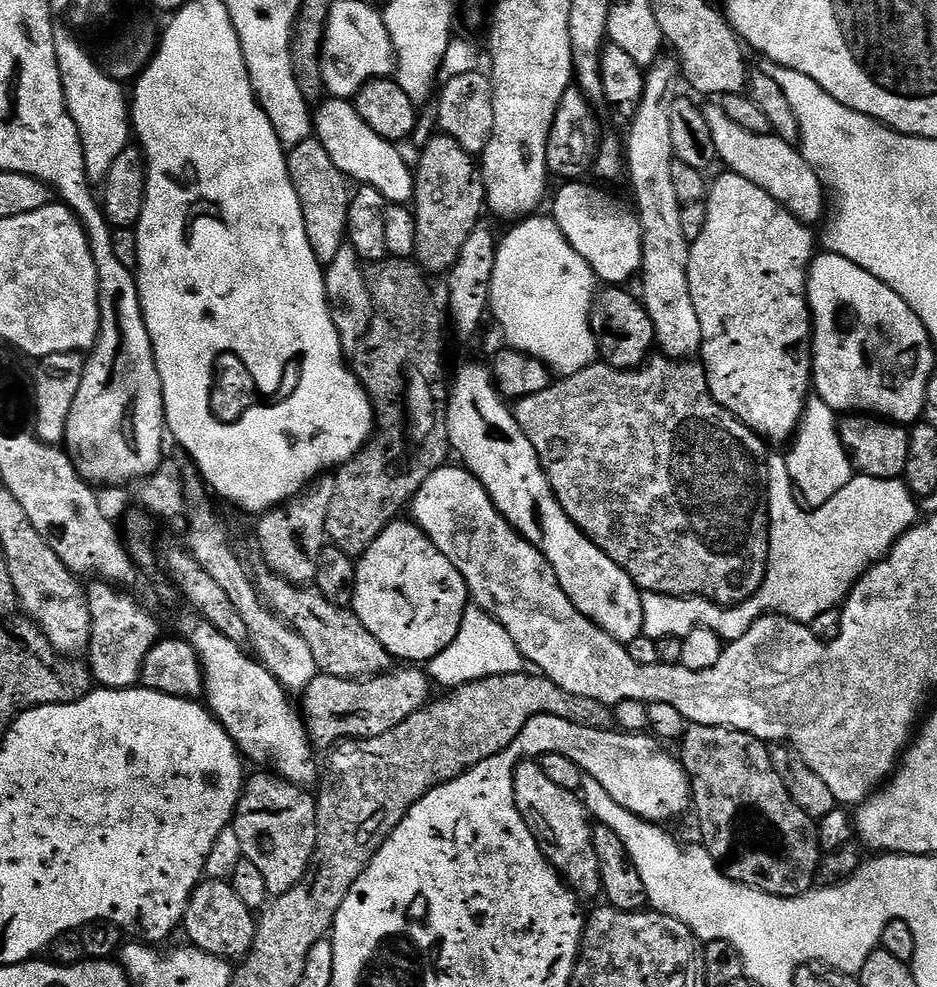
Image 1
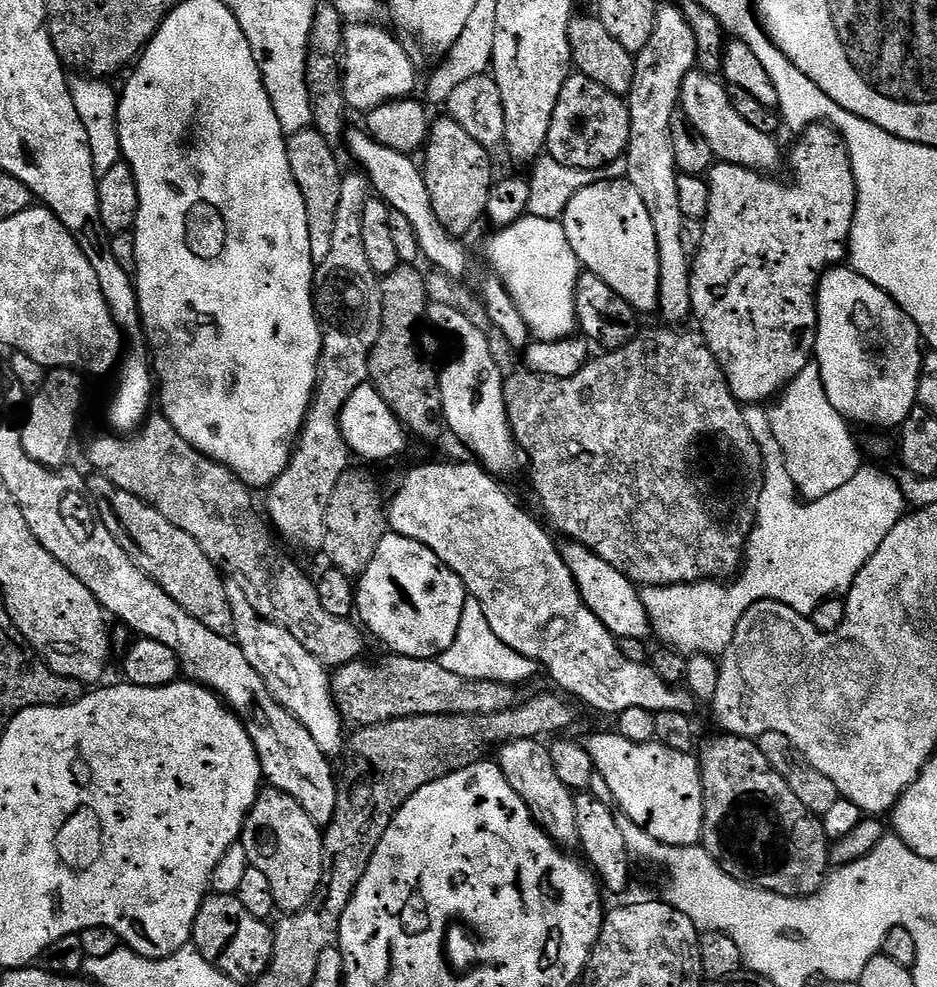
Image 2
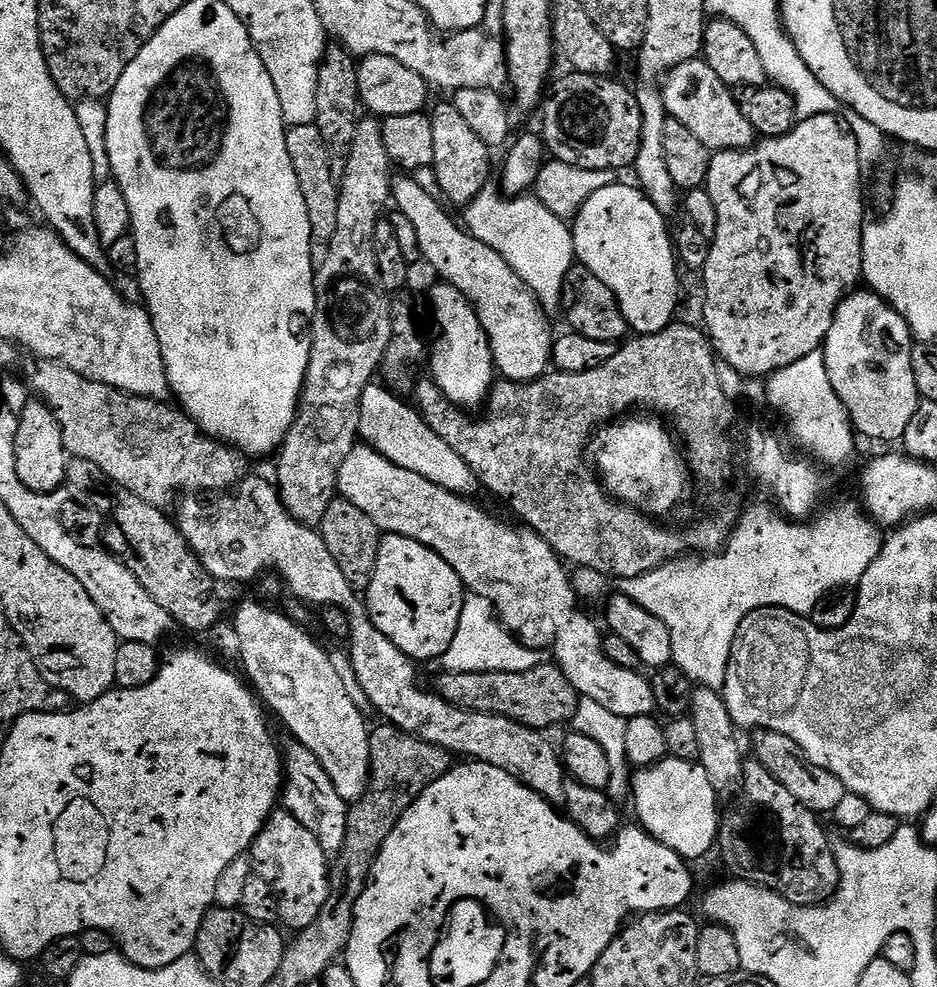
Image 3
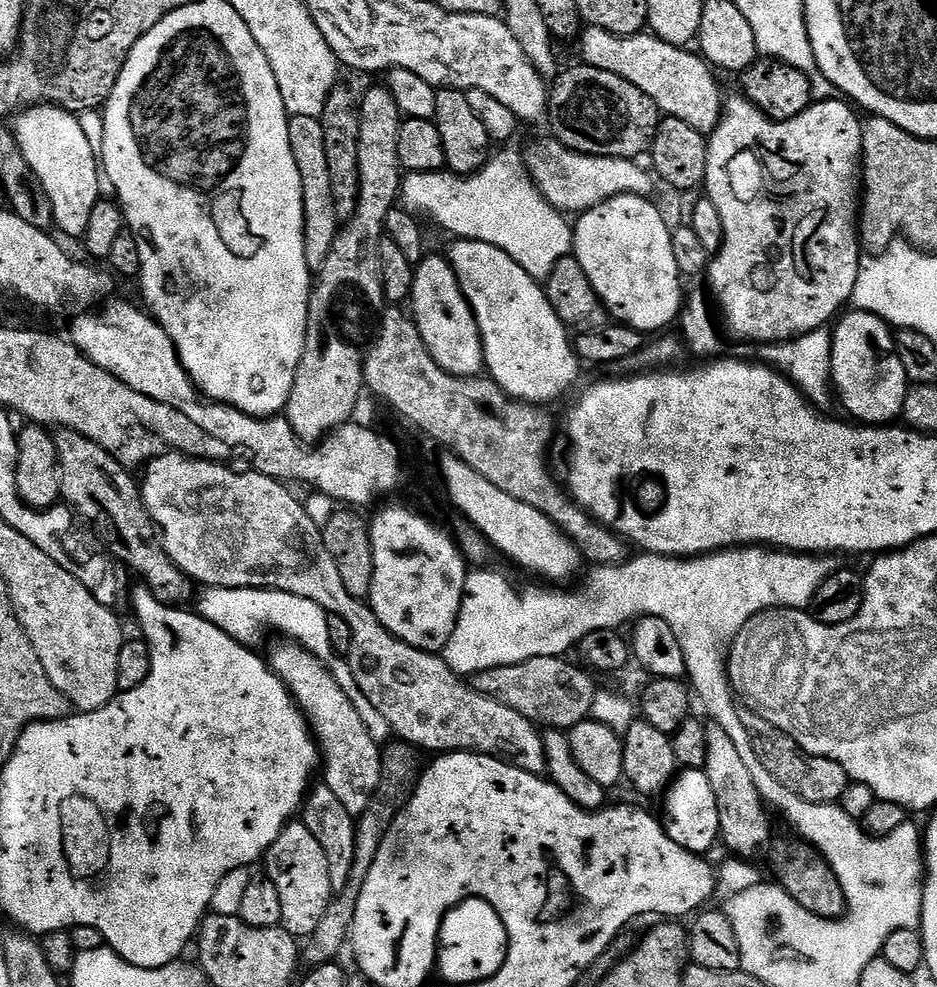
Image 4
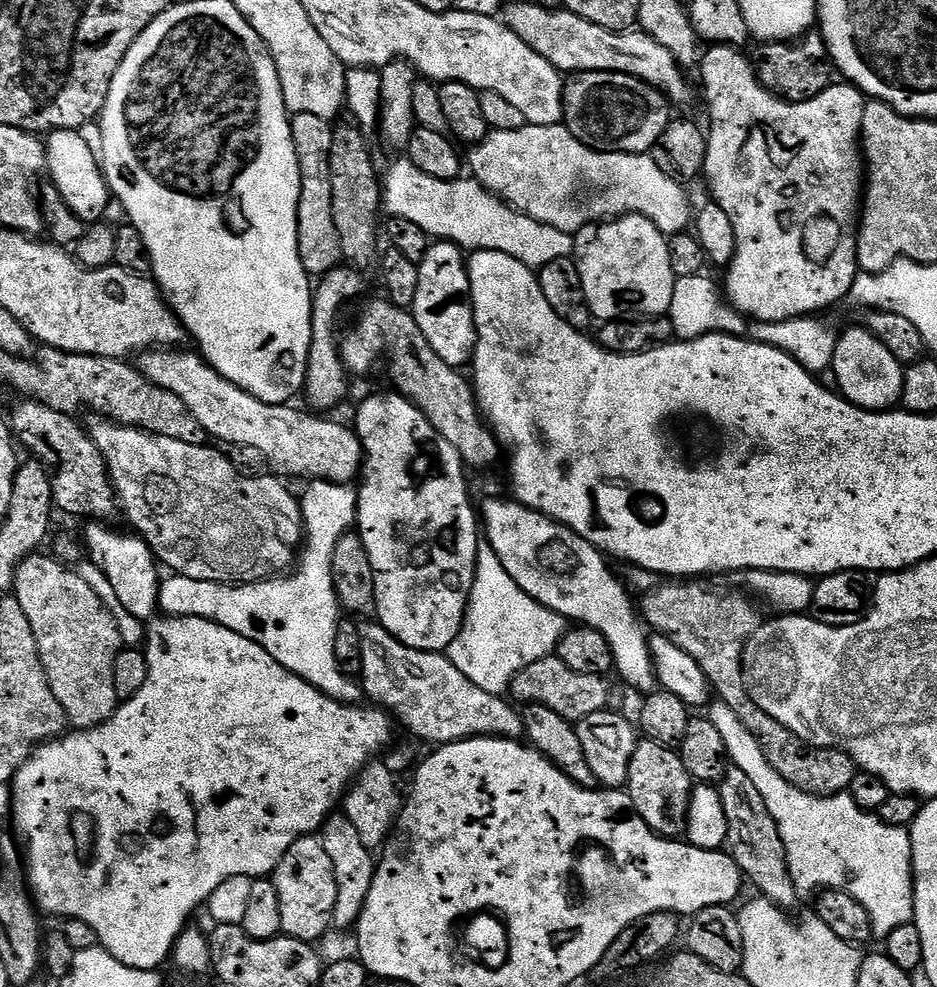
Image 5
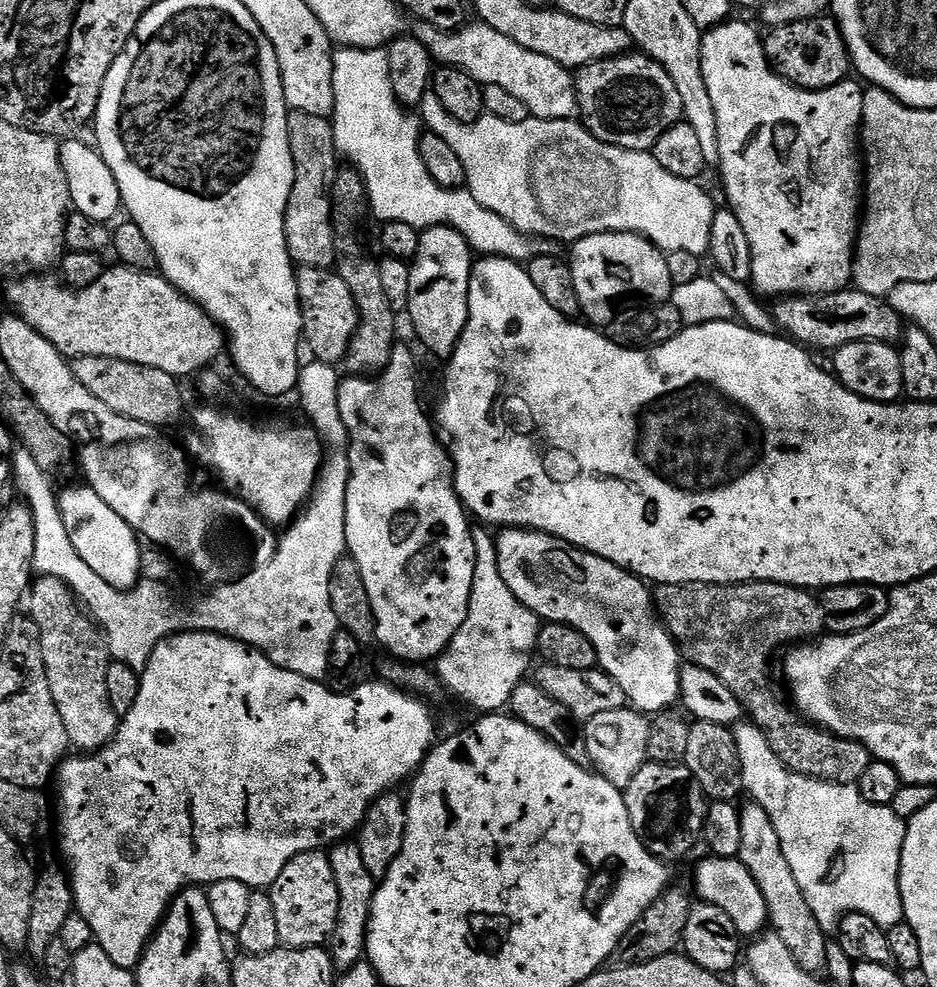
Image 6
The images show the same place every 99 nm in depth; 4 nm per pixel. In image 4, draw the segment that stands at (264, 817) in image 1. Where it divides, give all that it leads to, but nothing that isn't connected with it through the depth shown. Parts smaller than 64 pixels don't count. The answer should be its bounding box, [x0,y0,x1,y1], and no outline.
[266,822,334,938]

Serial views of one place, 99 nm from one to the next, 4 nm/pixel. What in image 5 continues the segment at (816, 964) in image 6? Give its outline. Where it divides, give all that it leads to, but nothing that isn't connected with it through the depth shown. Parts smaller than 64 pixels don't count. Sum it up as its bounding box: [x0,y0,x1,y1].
[718,766,798,910]

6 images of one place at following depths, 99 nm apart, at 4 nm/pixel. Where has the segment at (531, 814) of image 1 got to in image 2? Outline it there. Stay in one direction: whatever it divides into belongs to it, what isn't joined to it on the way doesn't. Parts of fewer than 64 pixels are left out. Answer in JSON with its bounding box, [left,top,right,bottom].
[498,740,579,845]

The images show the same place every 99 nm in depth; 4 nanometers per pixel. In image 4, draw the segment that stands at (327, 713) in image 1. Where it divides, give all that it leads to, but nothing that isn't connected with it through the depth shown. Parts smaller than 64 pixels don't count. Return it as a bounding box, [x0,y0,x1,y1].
[470,656,598,730]

